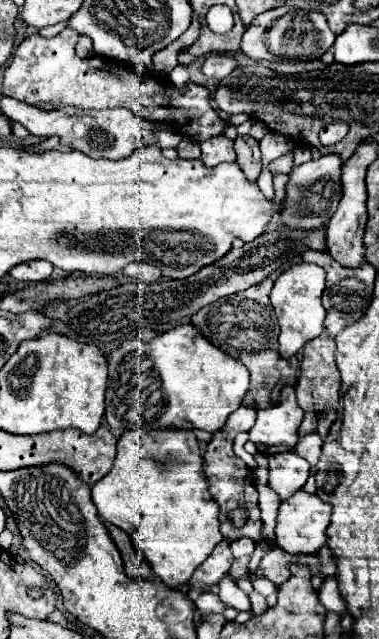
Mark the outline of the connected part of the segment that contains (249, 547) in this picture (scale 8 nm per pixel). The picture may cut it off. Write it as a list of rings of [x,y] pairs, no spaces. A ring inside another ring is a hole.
[[[238,538],[238,540],[232,540],[230,542],[230,550],[232,550],[232,556],[234,558],[242,558],[242,556],[248,556],[248,554],[252,554],[252,550],[254,550],[254,540],[250,540],[250,538]]]

